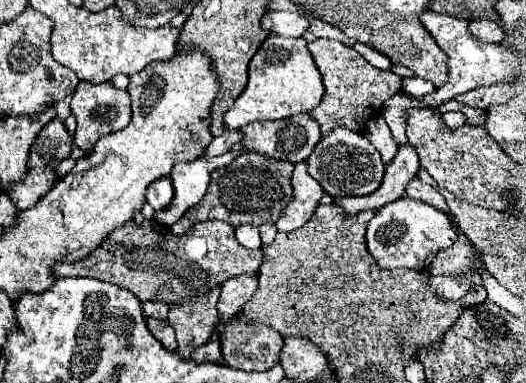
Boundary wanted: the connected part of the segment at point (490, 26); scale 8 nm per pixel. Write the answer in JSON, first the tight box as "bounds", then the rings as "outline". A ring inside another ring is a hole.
{"bounds":[469,21,505,43],"outline":[[[469,21],[469,31],[485,43],[501,43],[505,39],[503,29],[495,21]]]}

